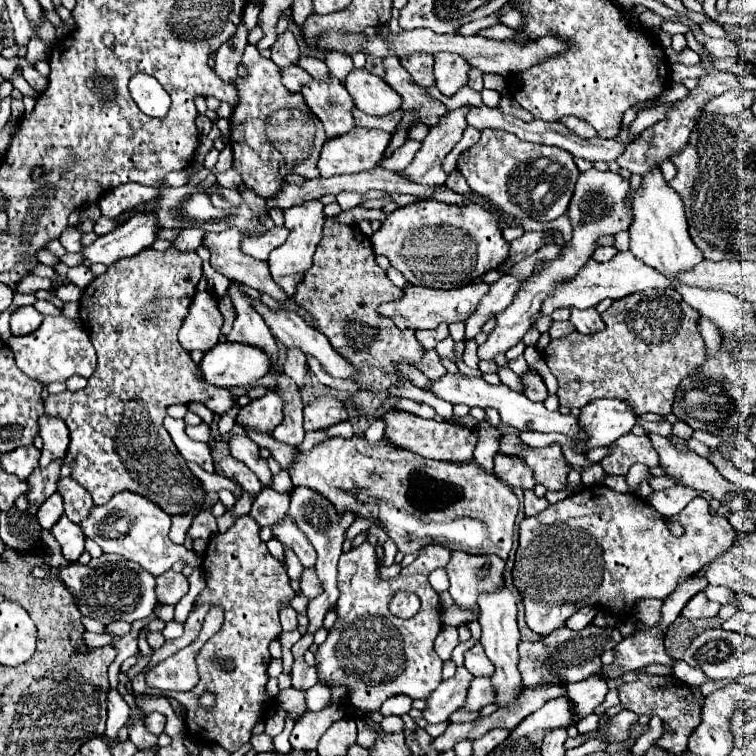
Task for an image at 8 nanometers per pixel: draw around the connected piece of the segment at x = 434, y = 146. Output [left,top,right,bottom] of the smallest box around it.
[400,107,468,187]

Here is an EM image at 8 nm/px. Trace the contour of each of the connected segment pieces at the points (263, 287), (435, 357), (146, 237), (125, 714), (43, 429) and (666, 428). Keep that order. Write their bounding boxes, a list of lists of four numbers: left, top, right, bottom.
[[202,229,288,301],[418,349,446,379],[82,213,158,265],[106,691,130,741],[38,413,70,465],[636,419,672,435]]

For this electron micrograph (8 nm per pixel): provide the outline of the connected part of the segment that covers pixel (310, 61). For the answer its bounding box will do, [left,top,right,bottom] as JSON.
[296,55,328,79]

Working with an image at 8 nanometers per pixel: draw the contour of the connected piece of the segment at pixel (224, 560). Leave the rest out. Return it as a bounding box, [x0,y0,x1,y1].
[144,515,296,753]

